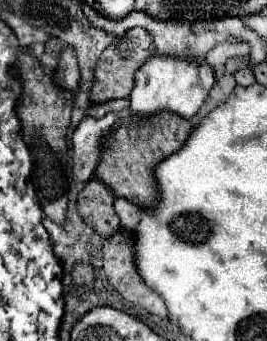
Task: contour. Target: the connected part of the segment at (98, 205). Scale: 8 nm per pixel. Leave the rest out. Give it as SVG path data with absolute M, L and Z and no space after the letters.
M91 180L85 184L77 198L77 212L83 218L83 222L91 226L99 236L109 238L117 230L121 230L113 202L115 196L103 182Z

